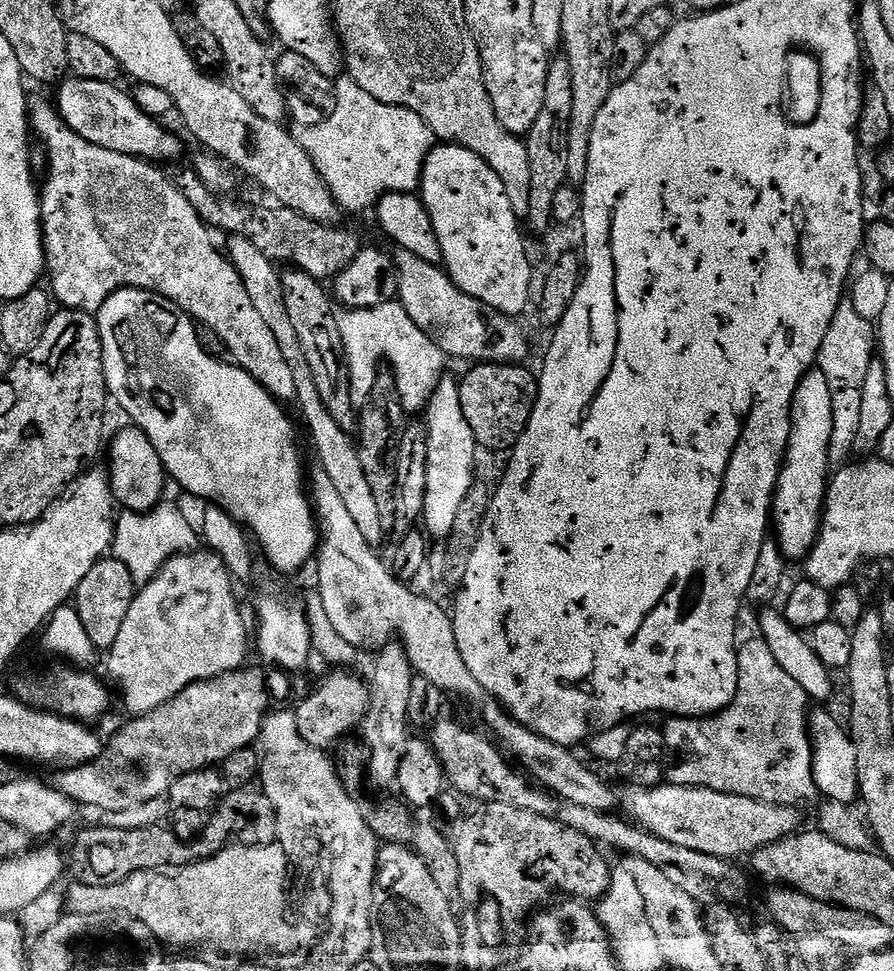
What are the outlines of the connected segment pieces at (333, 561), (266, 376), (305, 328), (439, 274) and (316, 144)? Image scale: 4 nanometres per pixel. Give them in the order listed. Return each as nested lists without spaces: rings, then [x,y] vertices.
[[[316,470],[310,476],[310,503],[318,521],[318,547],[314,557],[316,564],[315,591],[319,593],[323,609],[330,620],[330,625],[344,638],[350,646],[357,650],[372,648],[379,650],[393,643],[398,637],[404,646],[404,653],[412,664],[413,673],[429,679],[434,686],[441,689],[449,697],[461,696],[480,707],[486,723],[492,727],[491,735],[495,743],[509,757],[520,759],[519,767],[527,772],[533,781],[542,785],[551,795],[565,804],[586,806],[586,810],[599,812],[613,811],[617,807],[618,796],[611,792],[582,761],[573,749],[563,748],[538,733],[522,726],[509,716],[500,703],[488,695],[466,670],[466,662],[462,662],[462,654],[458,650],[458,642],[454,634],[454,626],[449,609],[435,604],[428,596],[415,596],[408,592],[409,585],[398,580],[387,563],[376,557],[377,549],[366,538],[362,538],[358,526],[354,526],[354,518],[342,503],[334,482],[323,470]]]
[[[33,99],[30,104],[30,128],[35,139],[37,136],[44,143],[45,150],[48,151],[48,177],[45,178],[44,184],[42,180],[42,187],[39,189],[40,225],[44,227],[46,276],[47,279],[52,279],[50,292],[55,303],[74,312],[91,312],[95,314],[100,311],[100,307],[106,302],[106,298],[110,298],[112,293],[117,292],[119,288],[141,288],[147,292],[157,292],[162,298],[166,298],[179,306],[187,316],[192,317],[197,325],[214,330],[214,334],[218,334],[218,338],[222,338],[227,355],[232,355],[229,357],[240,367],[245,368],[274,399],[281,402],[295,401],[294,374],[290,370],[286,358],[282,358],[282,349],[279,348],[278,341],[274,339],[274,334],[267,328],[266,321],[259,316],[258,310],[254,310],[253,304],[250,303],[250,294],[246,294],[246,286],[242,286],[242,278],[238,274],[238,270],[233,266],[232,261],[226,258],[221,249],[219,252],[212,245],[213,233],[207,224],[204,224],[194,208],[182,198],[182,194],[172,185],[167,175],[163,171],[160,173],[156,169],[159,167],[155,163],[142,160],[139,156],[118,154],[114,150],[106,150],[102,146],[94,146],[90,142],[86,142],[86,138],[74,134],[74,130],[70,130],[70,126],[66,126],[66,122],[56,110],[55,103],[48,101],[47,104],[44,100]]]
[[[292,266],[287,271],[280,277],[282,294],[286,298],[290,323],[298,334],[302,354],[306,354],[306,366],[310,366],[310,374],[314,374],[314,386],[318,386],[318,394],[326,410],[330,410],[330,418],[338,422],[343,432],[355,433],[358,428],[358,406],[352,401],[352,388],[348,384],[348,361],[344,359],[342,334],[338,334],[337,309],[332,308],[333,297],[324,293],[325,285],[319,279],[300,268]]]
[[[397,251],[394,256],[396,266],[396,281],[398,282],[398,302],[406,310],[406,314],[410,314],[410,318],[414,318],[414,326],[418,326],[418,330],[422,330],[422,334],[426,334],[426,338],[430,338],[434,343],[444,351],[445,357],[461,356],[464,360],[472,360],[468,362],[487,362],[490,364],[520,364],[528,356],[528,336],[522,329],[516,325],[517,321],[513,317],[506,316],[502,312],[495,312],[493,308],[486,308],[479,300],[470,298],[466,293],[457,286],[453,280],[448,277],[448,273],[444,271],[440,264],[431,264],[430,262],[422,262],[422,258],[414,258],[414,254],[409,252]]]
[[[347,74],[338,80],[334,114],[330,114],[330,118],[326,118],[326,122],[318,126],[300,128],[298,139],[301,146],[308,151],[308,157],[326,182],[336,204],[345,213],[375,209],[381,196],[385,196],[387,192],[415,193],[420,186],[426,158],[434,147],[430,126],[422,117],[414,114],[414,110],[378,102],[378,98],[366,94],[366,90],[362,90],[358,82],[354,82]]]

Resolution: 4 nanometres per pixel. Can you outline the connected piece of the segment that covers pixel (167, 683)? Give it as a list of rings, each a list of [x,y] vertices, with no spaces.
[[[209,550],[200,551],[171,556],[158,575],[137,591],[130,610],[126,610],[126,618],[122,618],[114,646],[107,649],[107,679],[120,687],[129,717],[145,716],[150,710],[158,710],[158,706],[170,702],[170,698],[182,694],[186,686],[197,684],[199,680],[245,667],[248,648],[250,652],[250,628],[244,625],[240,604],[232,593],[234,579],[220,556]]]

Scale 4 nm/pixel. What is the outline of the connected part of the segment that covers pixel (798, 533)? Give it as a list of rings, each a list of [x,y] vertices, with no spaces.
[[[809,370],[798,382],[798,390],[792,403],[792,429],[788,439],[788,448],[784,452],[784,463],[780,466],[780,477],[776,483],[776,495],[772,498],[771,523],[774,525],[774,540],[779,544],[785,561],[803,561],[816,545],[820,533],[820,518],[824,515],[824,497],[828,495],[830,465],[830,434],[834,430],[834,409],[830,403],[830,385],[826,382],[826,374],[818,370]]]

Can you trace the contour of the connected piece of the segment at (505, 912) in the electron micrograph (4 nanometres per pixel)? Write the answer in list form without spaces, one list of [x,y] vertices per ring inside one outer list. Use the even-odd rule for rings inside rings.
[[[480,804],[477,809],[477,812],[469,814],[468,821],[461,826],[456,840],[454,836],[460,875],[465,885],[472,884],[481,888],[483,895],[495,902],[504,923],[505,933],[520,932],[523,928],[525,931],[534,909],[541,902],[547,901],[551,892],[560,891],[564,892],[560,894],[565,897],[592,902],[608,891],[612,872],[604,861],[605,853],[590,838],[586,838],[586,834],[570,830],[570,826],[560,820],[542,818],[542,814],[530,814],[530,810],[522,810],[518,806]]]

